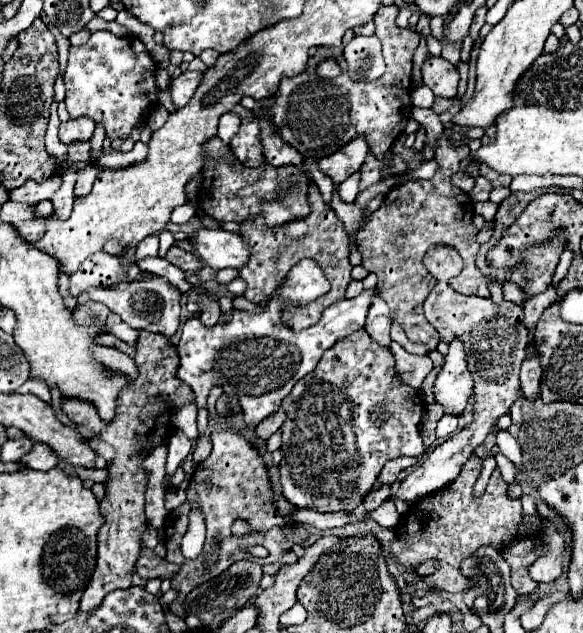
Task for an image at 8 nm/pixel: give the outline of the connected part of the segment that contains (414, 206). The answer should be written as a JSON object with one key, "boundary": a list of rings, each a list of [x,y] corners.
{"boundary":[[[447,140],[437,146],[437,172],[431,180],[413,180],[405,184],[397,184],[383,200],[383,206],[373,212],[365,224],[365,228],[357,234],[357,246],[363,254],[363,268],[379,278],[379,296],[387,302],[391,310],[391,320],[401,324],[407,338],[413,342],[423,342],[429,348],[439,344],[439,332],[427,324],[423,316],[423,302],[429,296],[431,288],[437,280],[423,266],[423,256],[431,246],[451,246],[463,258],[463,270],[459,276],[449,280],[453,290],[459,290],[467,296],[483,296],[491,298],[487,282],[479,268],[475,266],[475,258],[479,252],[479,244],[475,240],[477,228],[473,226],[473,202],[469,194],[451,184],[453,172],[461,170],[461,162],[471,154],[469,146],[455,148]]]}

